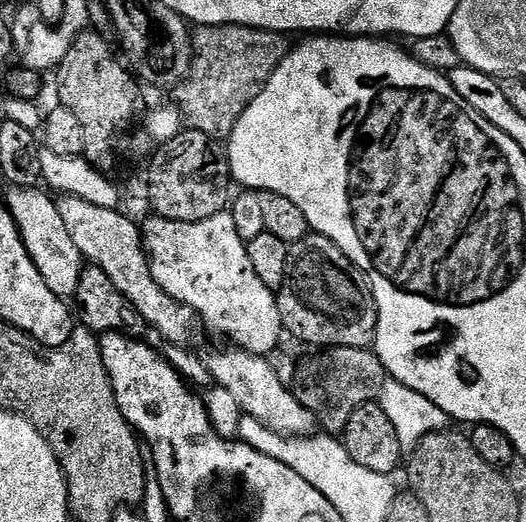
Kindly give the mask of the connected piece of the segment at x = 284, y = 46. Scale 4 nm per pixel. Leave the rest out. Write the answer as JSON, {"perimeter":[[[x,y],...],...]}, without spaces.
{"perimeter":[[[198,26],[192,34],[192,57],[190,73],[177,86],[172,94],[178,103],[176,109],[182,121],[191,130],[204,132],[215,140],[229,139],[236,128],[240,116],[256,100],[266,81],[272,76],[275,66],[284,60],[288,49],[287,39],[281,34],[268,30],[257,30],[251,26]]]}

